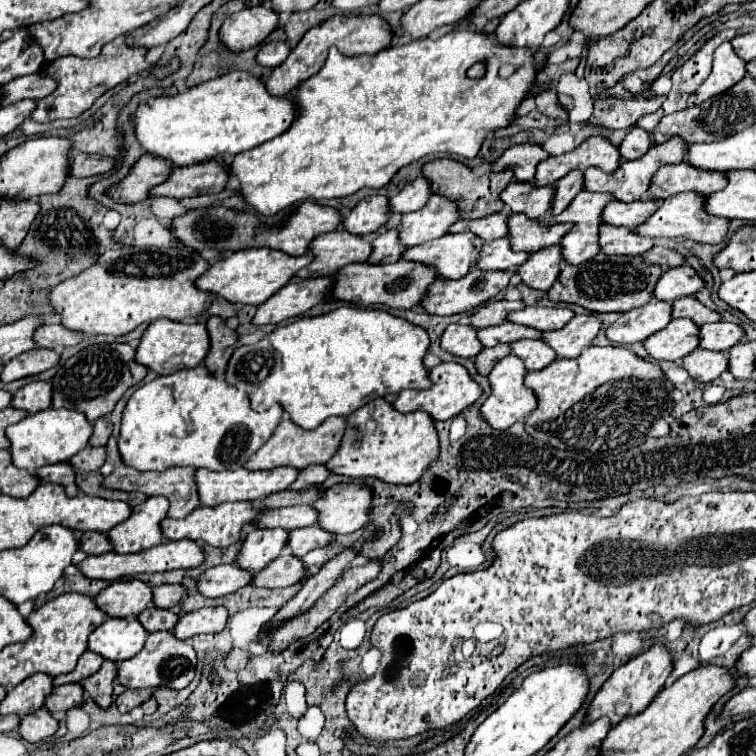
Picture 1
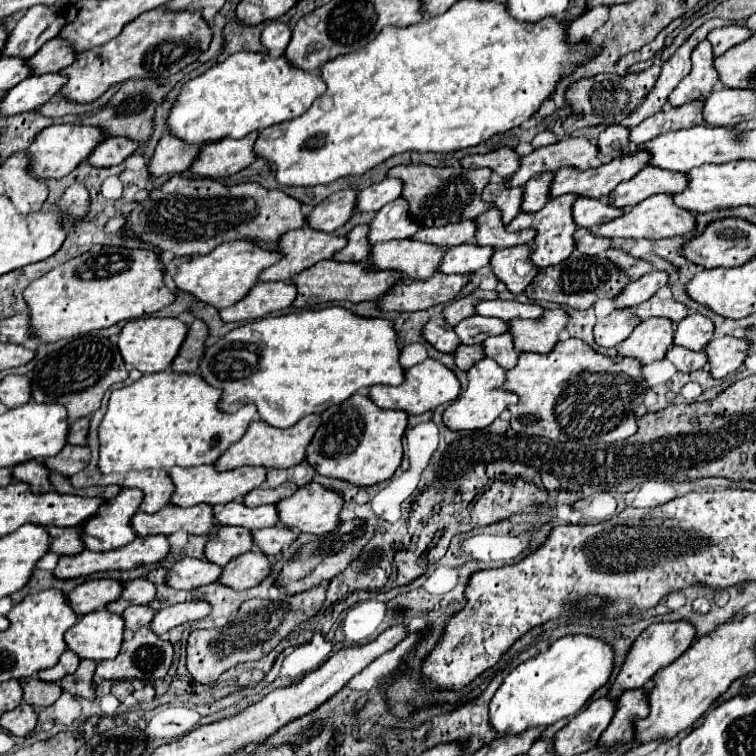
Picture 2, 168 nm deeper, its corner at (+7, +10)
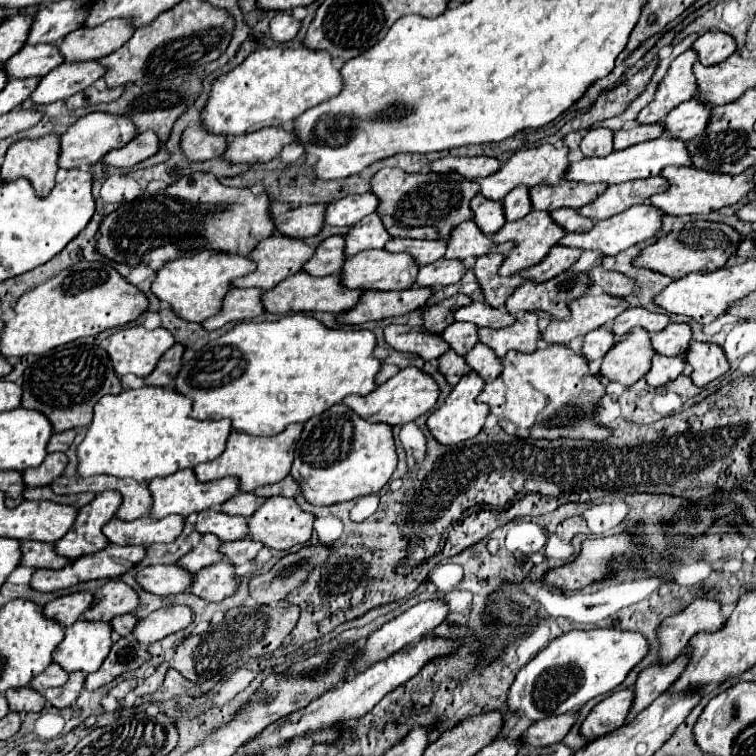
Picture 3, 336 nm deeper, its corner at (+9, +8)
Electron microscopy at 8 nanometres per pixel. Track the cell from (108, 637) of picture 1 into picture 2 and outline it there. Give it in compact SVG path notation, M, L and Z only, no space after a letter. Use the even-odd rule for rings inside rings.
M107 609L87 613L65 633L67 649L79 659L105 661L115 659L123 641L123 617Z

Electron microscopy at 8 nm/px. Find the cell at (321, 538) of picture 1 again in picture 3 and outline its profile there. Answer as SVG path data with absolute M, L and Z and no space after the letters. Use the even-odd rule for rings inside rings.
M239 539L233 543L223 543L221 545L221 553L225 553L225 557L233 563L233 565L243 565L245 561L251 561L257 557L257 553L263 549L263 543L257 543L255 539Z

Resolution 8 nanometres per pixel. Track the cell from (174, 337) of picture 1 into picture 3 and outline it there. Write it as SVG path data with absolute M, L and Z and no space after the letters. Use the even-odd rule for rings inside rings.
M143 325L115 331L107 341L107 351L119 377L125 373L135 373L139 377L149 375L157 365L157 359L175 343L171 331L165 327L149 331Z

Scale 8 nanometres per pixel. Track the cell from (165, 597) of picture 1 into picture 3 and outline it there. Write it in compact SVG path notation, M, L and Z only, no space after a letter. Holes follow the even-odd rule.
M109 581L105 587L95 591L93 605L83 613L89 621L111 621L117 615L133 613L139 605L137 591L123 581Z

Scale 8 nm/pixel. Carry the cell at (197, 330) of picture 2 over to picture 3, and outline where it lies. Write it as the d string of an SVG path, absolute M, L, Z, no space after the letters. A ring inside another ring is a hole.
M175 343L157 363L155 371L145 377L145 385L155 385L155 387L173 387L173 379L177 377L177 371L181 369L181 359L183 359L185 347L181 343Z

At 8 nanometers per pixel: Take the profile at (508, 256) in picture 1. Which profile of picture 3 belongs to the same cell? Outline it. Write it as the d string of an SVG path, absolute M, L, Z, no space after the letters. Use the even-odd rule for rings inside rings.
M441 257L437 263L431 263L429 267L421 267L417 275L417 285L419 287L453 285L453 283L459 283L465 273L467 273L467 267L461 259Z

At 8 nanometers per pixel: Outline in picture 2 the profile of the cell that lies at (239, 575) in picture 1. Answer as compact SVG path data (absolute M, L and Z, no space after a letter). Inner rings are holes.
M185 557L169 569L165 581L173 589L191 591L207 583L215 583L219 579L219 573L221 573L219 565L211 565L209 561L203 561L203 559Z

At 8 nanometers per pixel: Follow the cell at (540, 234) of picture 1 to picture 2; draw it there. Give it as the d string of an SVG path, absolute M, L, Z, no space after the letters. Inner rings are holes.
M495 207L481 213L481 217L475 219L475 225L477 225L475 241L477 241L477 245L483 245L483 247L503 249L503 247L515 247L515 245L525 245L525 243L533 241L531 229L529 231L525 229L519 233L507 233L505 225L501 223L499 209L495 209Z

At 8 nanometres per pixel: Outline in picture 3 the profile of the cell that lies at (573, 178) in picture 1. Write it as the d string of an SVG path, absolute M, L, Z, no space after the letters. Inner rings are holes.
M515 187L513 191L509 191L509 195L503 199L503 209L507 221L523 219L533 209L533 205L529 203L529 187Z

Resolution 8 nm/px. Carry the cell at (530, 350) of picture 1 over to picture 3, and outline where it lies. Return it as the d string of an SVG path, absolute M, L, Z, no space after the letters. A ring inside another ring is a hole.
M477 343L477 347L473 347L473 351L465 355L465 359L471 369L475 369L485 381L493 381L501 373L501 359L497 359L495 351L485 347L485 343Z

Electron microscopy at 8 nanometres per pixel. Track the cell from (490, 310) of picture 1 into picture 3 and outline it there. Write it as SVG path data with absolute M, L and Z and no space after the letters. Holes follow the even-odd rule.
M453 295L437 305L431 305L423 311L423 319L425 319L425 329L441 335L441 331L445 331L445 327L449 327L455 319L453 319L453 311L457 311L463 305L469 305L473 299L469 295Z

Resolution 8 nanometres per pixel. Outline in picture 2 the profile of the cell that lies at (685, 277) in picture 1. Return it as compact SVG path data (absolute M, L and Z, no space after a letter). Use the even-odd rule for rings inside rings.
M653 271L653 273L649 273L649 275L643 275L643 277L637 279L637 281L627 283L627 287L623 289L623 293L619 293L619 295L615 297L617 309L641 305L643 301L647 301L649 297L653 297L659 287L667 285L667 279L669 279L667 273Z

